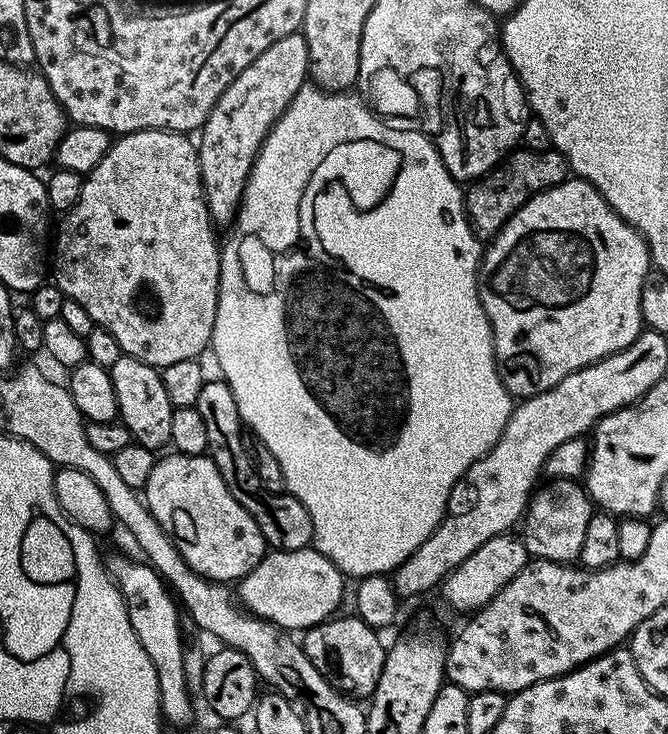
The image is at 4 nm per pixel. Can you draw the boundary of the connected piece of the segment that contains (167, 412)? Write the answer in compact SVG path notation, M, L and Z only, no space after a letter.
M123 354L118 358L118 362L114 362L110 371L114 394L118 398L119 423L130 430L135 443L153 450L167 449L172 443L170 418L174 406L166 394L163 375L146 362Z

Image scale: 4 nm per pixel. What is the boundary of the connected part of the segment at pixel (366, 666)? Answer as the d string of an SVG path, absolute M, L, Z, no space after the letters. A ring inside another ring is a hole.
M358 615L339 616L303 629L304 653L310 662L314 662L314 670L328 679L338 692L352 698L371 697L382 674L386 644L380 641L381 633L367 625Z

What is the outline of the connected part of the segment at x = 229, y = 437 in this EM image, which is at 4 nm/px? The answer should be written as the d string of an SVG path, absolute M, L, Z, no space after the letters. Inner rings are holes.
M223 378L205 379L201 392L198 393L196 409L202 414L202 422L206 425L206 438L208 439L207 455L218 466L230 494L246 506L250 518L258 522L258 530L262 530L264 543L269 549L278 552L302 550L313 543L312 519L302 506L297 496L284 492L272 492L258 478L256 469L252 467L252 460L248 451L244 449L245 425L240 419L238 402L234 402L234 394Z

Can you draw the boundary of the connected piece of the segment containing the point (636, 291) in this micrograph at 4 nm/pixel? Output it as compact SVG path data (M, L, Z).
M579 178L563 180L558 186L547 188L530 198L519 208L511 218L500 227L499 232L492 237L490 243L483 249L480 257L480 267L476 273L476 289L478 299L482 302L482 310L492 327L492 345L496 351L496 369L506 386L509 396L513 398L527 398L537 396L562 382L574 370L590 366L602 358L615 352L621 352L638 339L642 331L640 318L640 299L642 298L642 282L650 271L650 257L648 243L635 232L623 218L617 216L614 209L598 194L592 184L587 184Z

